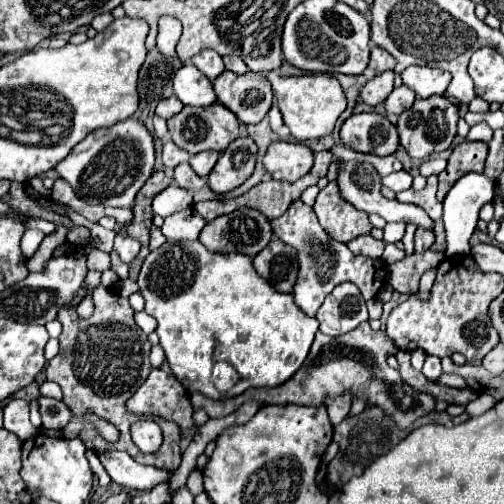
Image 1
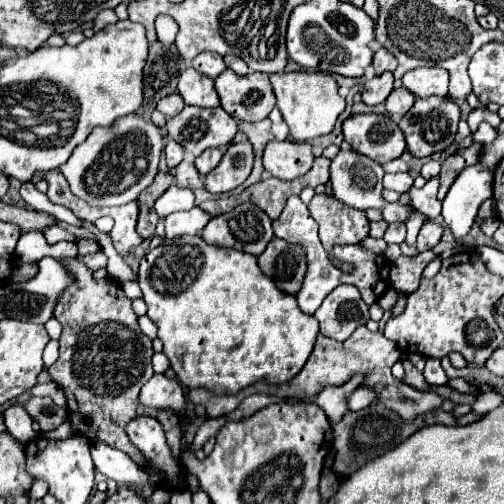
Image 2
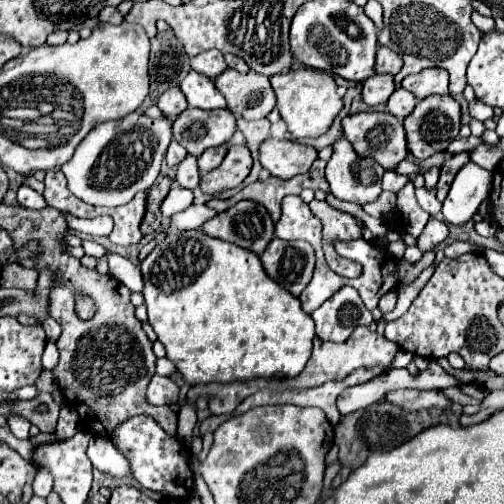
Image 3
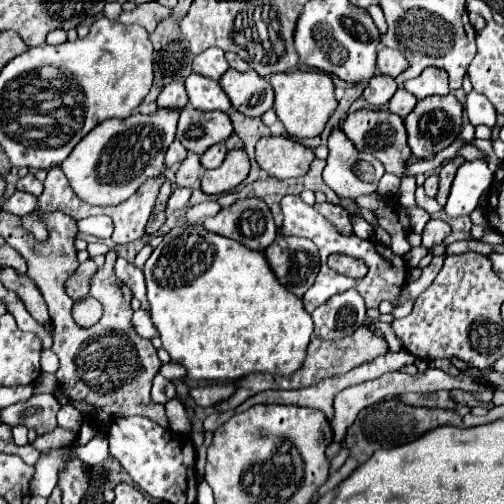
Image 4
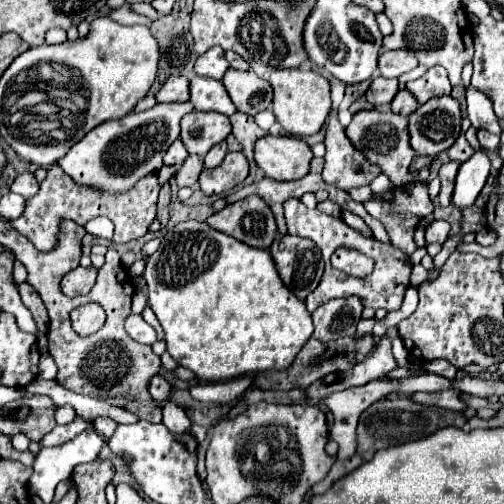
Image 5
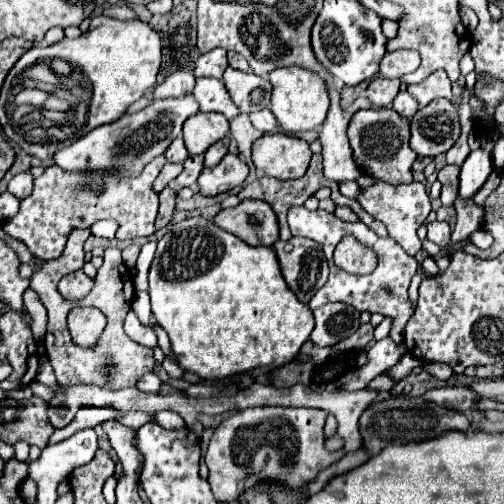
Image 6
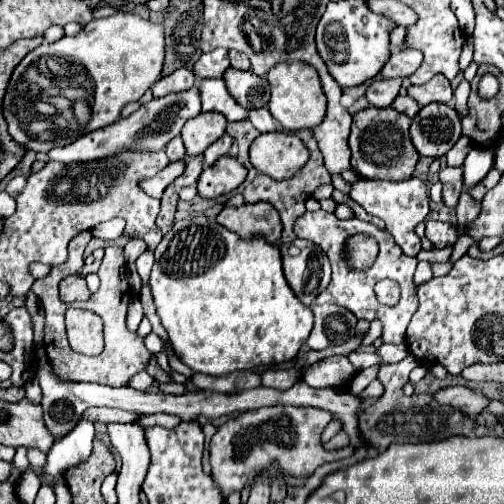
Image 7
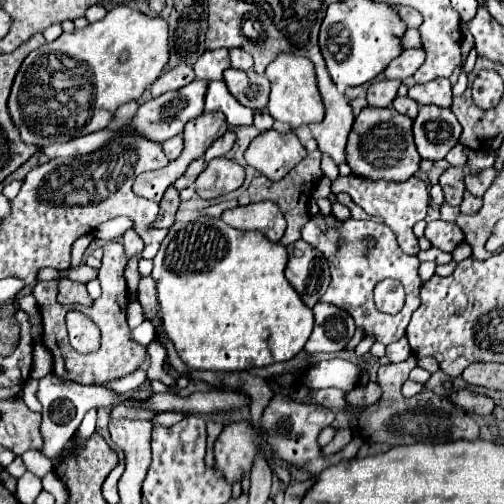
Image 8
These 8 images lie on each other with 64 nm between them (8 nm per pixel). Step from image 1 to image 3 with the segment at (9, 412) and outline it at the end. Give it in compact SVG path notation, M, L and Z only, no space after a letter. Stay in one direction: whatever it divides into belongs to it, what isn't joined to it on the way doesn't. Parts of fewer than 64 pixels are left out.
M8 416L8 424L10 424L10 430L12 430L12 434L16 438L20 438L20 440L28 440L30 438L30 434L28 434L30 422L26 418L22 418L22 416Z

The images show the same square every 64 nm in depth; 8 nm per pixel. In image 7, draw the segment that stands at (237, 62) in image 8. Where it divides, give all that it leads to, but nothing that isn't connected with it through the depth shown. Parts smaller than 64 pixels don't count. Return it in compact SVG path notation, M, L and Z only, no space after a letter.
M230 50L230 64L232 68L236 70L250 70L250 60L246 54L242 52L236 52L236 50Z

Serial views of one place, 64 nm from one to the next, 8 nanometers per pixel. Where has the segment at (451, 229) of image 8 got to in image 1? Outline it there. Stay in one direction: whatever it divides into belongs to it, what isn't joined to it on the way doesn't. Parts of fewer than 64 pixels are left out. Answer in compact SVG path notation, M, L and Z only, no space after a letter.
M418 228L414 240L416 240L416 252L426 252L434 244L434 230Z

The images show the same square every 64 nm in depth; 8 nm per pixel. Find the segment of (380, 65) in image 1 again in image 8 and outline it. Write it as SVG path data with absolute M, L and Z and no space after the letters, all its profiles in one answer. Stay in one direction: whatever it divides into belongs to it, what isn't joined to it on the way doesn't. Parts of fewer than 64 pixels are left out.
M420 48L404 50L396 60L390 62L384 76L388 76L388 80L404 80L404 78L412 76L424 64L424 60L426 60L424 50L420 50Z

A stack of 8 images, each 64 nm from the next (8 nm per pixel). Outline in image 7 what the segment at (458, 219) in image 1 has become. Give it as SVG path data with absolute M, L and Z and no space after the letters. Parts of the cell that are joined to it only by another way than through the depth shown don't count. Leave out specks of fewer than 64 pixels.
M472 148L464 162L464 190L478 184L488 170L494 166L494 150L492 148Z

